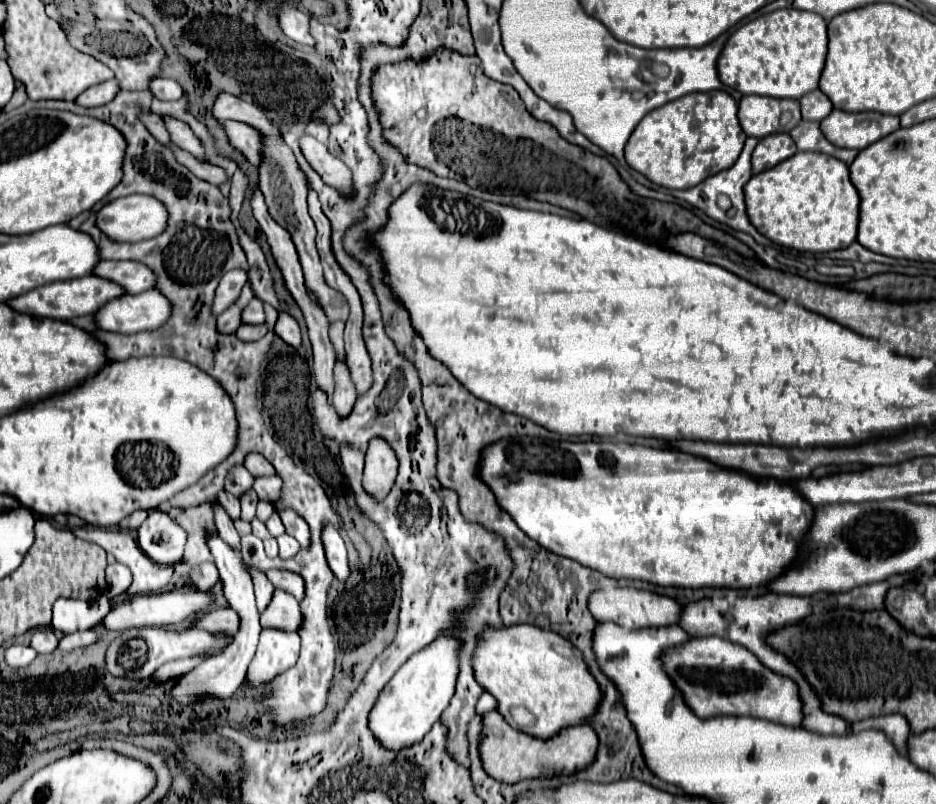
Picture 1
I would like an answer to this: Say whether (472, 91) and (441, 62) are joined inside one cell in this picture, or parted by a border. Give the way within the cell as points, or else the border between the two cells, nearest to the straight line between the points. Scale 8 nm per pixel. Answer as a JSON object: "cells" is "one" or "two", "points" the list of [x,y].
{"cells":"one","points":[[461,74]]}

